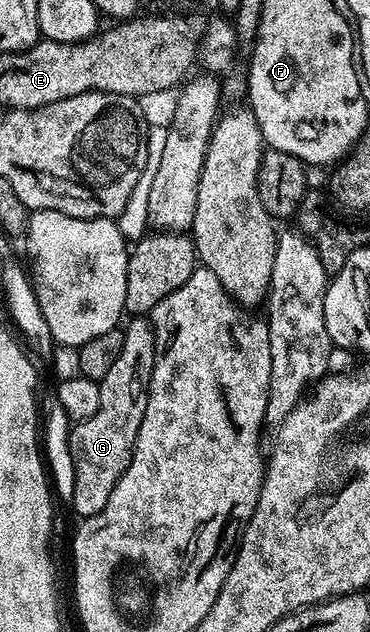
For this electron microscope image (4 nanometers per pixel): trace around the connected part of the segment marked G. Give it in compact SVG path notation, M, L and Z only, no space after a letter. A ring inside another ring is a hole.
M132 316L123 329L121 355L109 367L109 375L99 382L101 403L89 419L76 421L70 426L69 451L73 459L73 495L69 502L75 508L76 518L92 517L109 503L113 487L125 475L137 443L137 431L141 431L141 419L145 415L147 385L155 362L155 328L146 316Z

